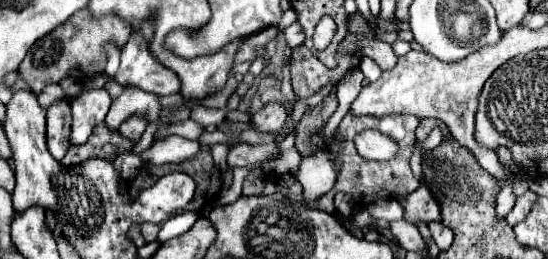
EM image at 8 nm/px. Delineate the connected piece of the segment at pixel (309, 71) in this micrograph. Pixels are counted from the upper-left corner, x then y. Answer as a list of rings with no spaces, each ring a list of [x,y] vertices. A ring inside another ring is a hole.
[[[306,45],[292,49],[290,75],[298,99],[310,97],[330,81],[340,81],[348,73],[348,69],[352,69],[352,57],[350,57],[350,67],[348,63],[342,63],[336,69],[326,69]]]

